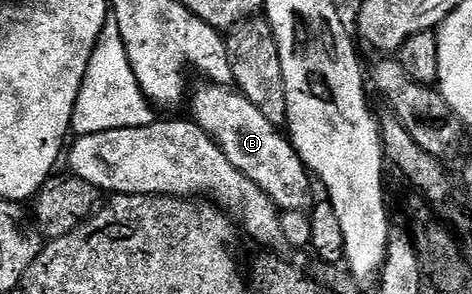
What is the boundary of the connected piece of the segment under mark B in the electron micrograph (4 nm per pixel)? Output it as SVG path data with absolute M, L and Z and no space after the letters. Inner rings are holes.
M210 81L200 84L189 95L190 118L214 137L236 169L251 176L266 191L280 212L306 212L306 207L311 203L313 179L302 157L295 152L290 138L280 128L274 127L269 117L265 117L265 113L261 113L261 109L257 109L257 105L253 105L253 101L249 101L238 90Z

